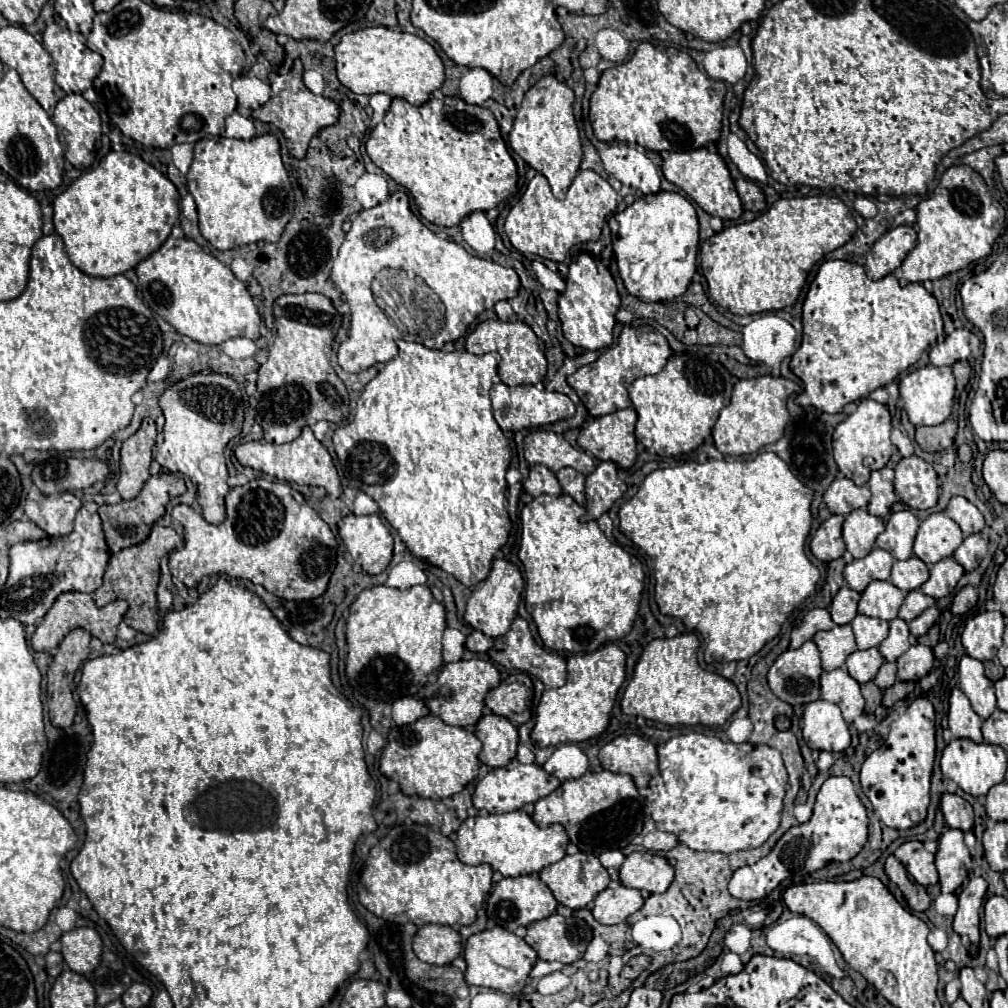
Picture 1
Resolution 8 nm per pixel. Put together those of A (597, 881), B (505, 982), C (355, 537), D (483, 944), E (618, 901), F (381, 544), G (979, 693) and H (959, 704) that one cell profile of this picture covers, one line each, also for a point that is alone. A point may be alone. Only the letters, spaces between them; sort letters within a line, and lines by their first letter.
A
B D
C F
E
G
H

